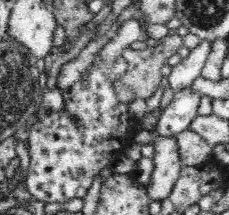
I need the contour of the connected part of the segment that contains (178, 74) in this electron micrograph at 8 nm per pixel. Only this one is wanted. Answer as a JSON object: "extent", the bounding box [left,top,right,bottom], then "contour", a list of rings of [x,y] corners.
{"extent":[167,40,212,92],"contour":[[[200,40],[200,43],[189,52],[186,58],[172,61],[171,74],[167,76],[172,92],[190,87],[192,82],[201,76],[210,50],[212,50],[212,43]]]}

